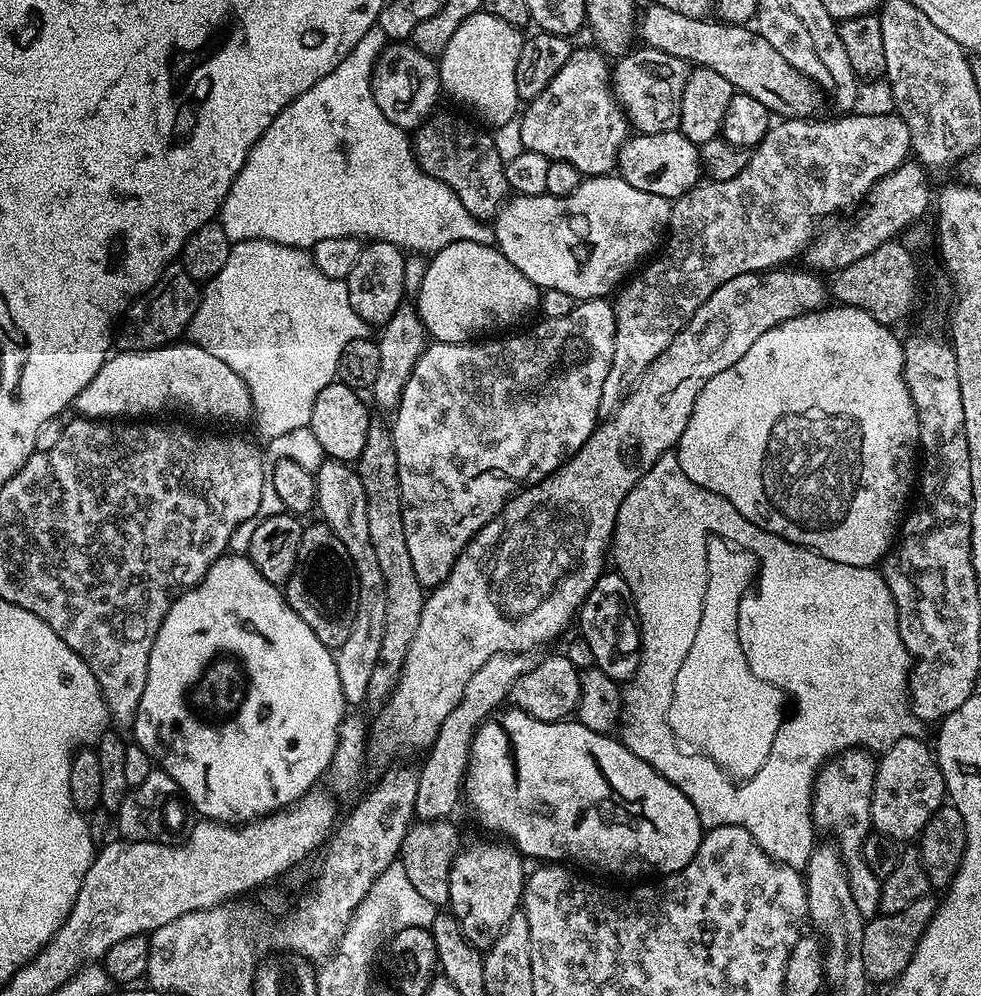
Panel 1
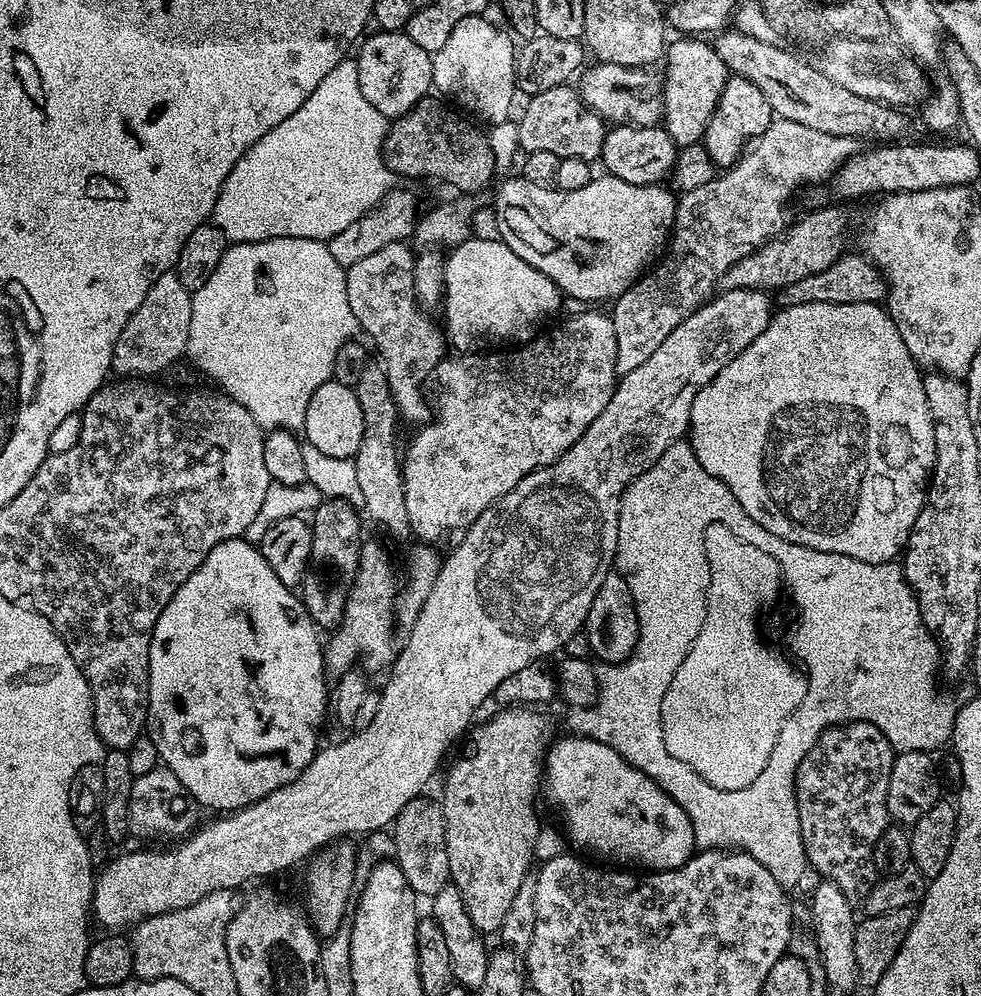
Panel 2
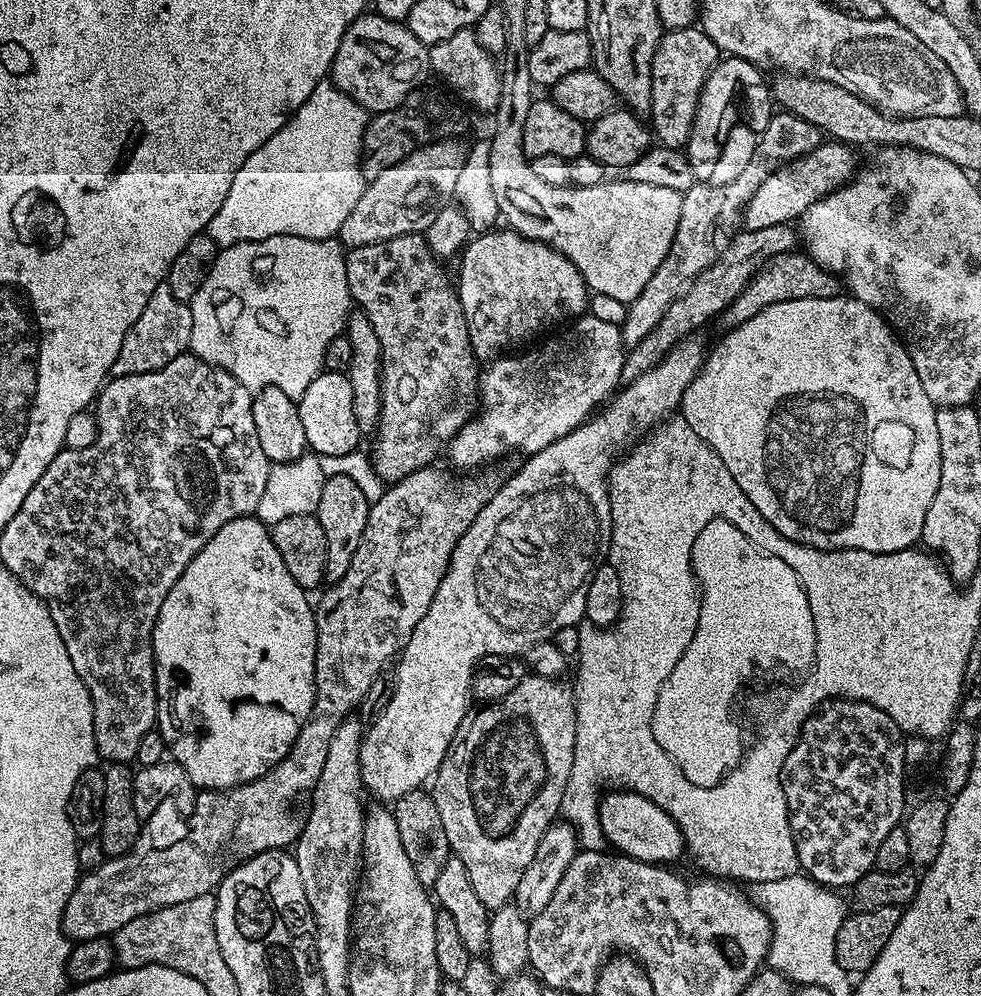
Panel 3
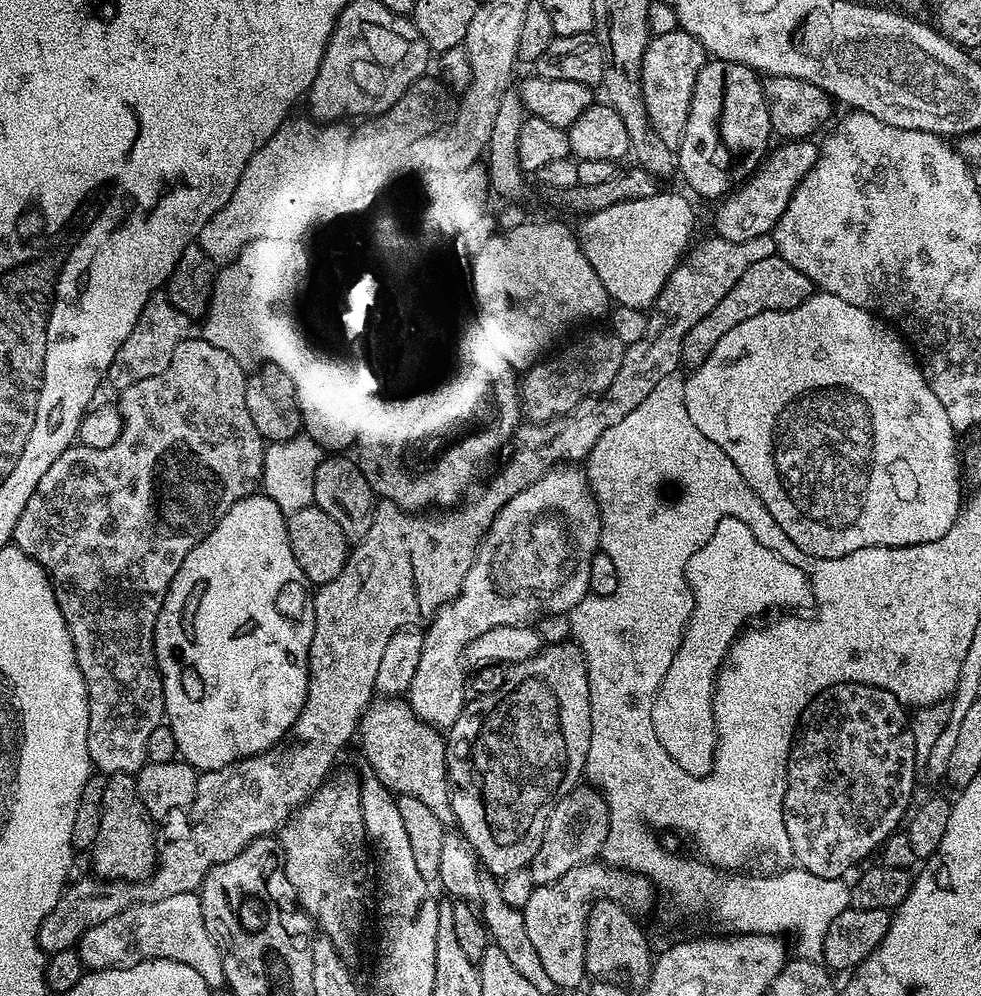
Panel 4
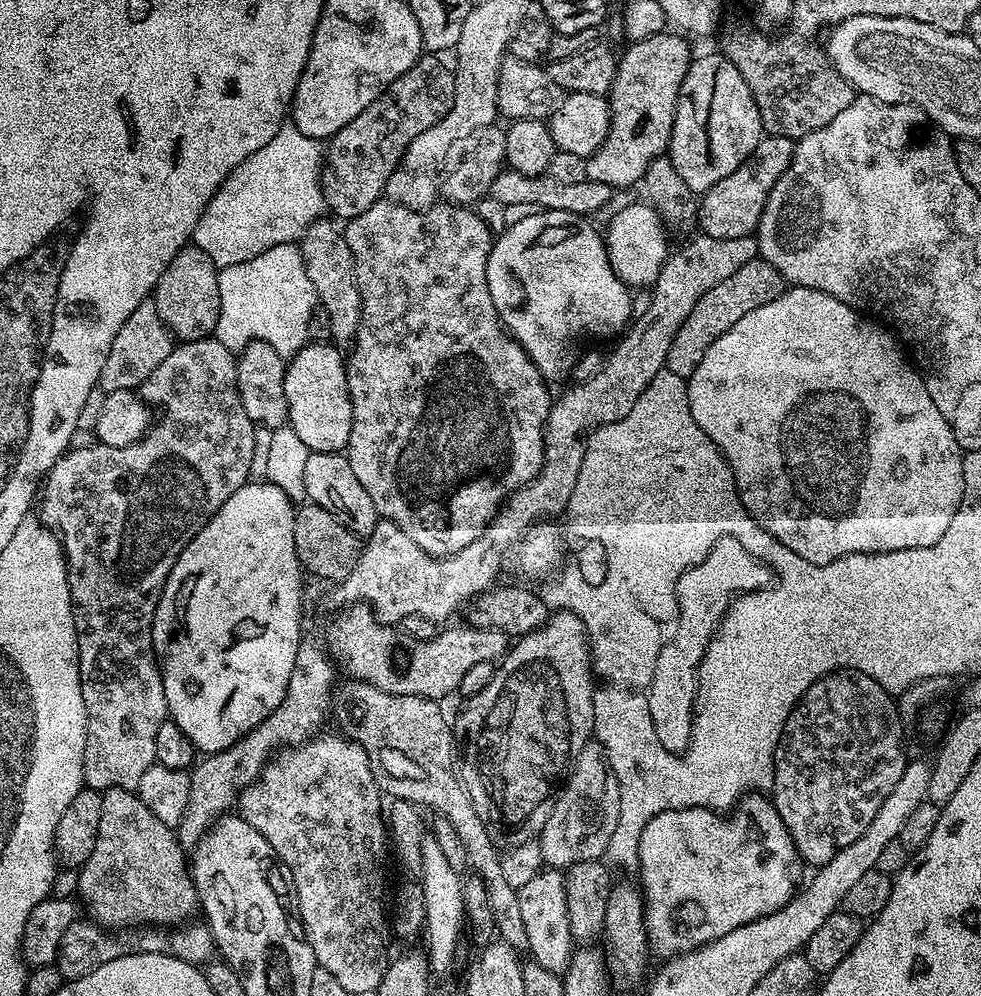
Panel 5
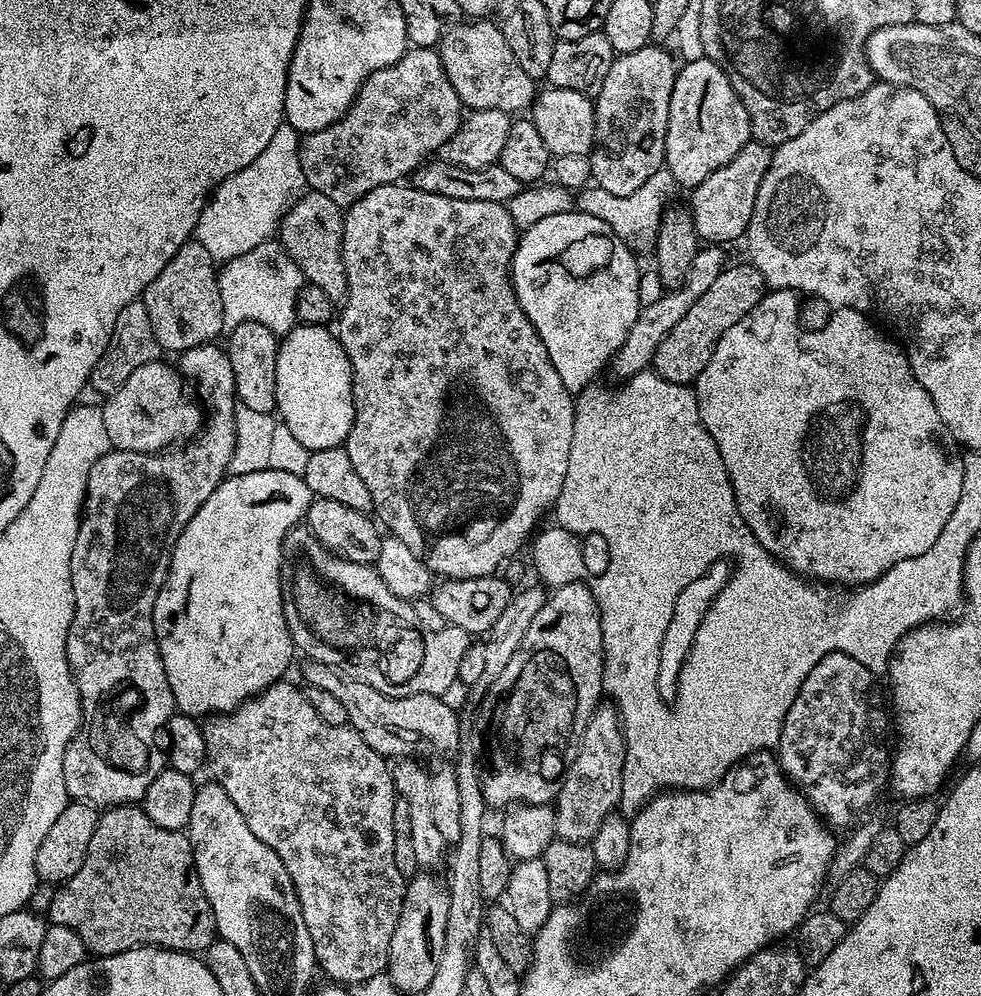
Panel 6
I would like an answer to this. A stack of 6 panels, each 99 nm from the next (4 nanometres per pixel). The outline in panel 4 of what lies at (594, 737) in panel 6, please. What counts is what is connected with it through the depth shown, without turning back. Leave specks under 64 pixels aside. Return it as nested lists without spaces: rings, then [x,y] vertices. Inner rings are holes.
[[[591,786],[573,788],[559,800],[554,810],[550,810],[538,854],[534,854],[526,869],[532,875],[533,885],[549,884],[562,878],[566,870],[574,870],[574,866],[595,861],[603,850],[607,833],[608,807],[603,796]]]

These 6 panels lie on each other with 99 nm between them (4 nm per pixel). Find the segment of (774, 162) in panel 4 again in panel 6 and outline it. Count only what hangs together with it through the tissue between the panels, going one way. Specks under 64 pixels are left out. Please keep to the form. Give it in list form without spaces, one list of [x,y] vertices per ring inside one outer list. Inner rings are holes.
[[[750,139],[726,166],[718,166],[710,178],[706,178],[697,188],[691,189],[690,211],[694,230],[701,241],[712,246],[728,246],[731,240],[745,235],[750,226],[750,214],[754,214],[754,198],[758,198],[758,186],[770,170],[773,149],[757,140]]]

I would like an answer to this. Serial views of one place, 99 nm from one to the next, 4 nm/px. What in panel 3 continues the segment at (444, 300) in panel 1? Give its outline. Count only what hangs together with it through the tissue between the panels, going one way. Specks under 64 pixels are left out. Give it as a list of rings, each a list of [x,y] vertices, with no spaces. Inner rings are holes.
[[[487,231],[469,239],[459,257],[459,260],[461,259],[460,284],[458,280],[460,305],[466,318],[473,353],[484,362],[499,357],[505,350],[511,349],[508,348],[511,344],[527,345],[535,341],[537,339],[535,336],[539,334],[543,324],[563,325],[573,318],[585,315],[589,307],[590,289],[584,283],[582,274],[562,253],[556,252],[549,245],[528,240],[516,231],[498,231]]]

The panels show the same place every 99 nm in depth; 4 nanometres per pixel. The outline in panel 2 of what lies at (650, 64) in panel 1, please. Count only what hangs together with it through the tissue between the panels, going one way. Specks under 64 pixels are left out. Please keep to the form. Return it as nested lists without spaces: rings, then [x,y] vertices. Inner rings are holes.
[[[592,62],[579,73],[579,80],[578,91],[582,102],[609,125],[629,124],[654,128],[661,123],[664,114],[664,77],[655,67],[631,68]]]

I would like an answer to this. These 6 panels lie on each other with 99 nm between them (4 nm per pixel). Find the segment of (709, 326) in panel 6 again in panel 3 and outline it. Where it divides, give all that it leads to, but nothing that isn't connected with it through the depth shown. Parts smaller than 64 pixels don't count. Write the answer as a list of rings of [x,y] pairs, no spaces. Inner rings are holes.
[[[793,250],[775,256],[756,271],[756,277],[746,286],[746,290],[742,290],[742,294],[734,298],[734,302],[730,302],[730,306],[724,309],[723,327],[728,330],[736,328],[742,322],[754,318],[758,310],[766,310],[766,306],[774,306],[774,302],[790,302],[798,298],[834,298],[841,295],[841,292],[841,277],[818,266],[803,251]]]

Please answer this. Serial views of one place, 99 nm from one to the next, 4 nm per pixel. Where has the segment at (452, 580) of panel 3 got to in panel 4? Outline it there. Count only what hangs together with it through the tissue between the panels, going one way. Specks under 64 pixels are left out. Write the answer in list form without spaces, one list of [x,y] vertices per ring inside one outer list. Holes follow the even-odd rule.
[[[557,466],[548,469],[546,474],[542,474],[542,478],[538,478],[538,482],[534,482],[530,486],[526,486],[526,490],[514,494],[514,498],[510,498],[506,502],[506,506],[502,506],[502,510],[496,515],[492,525],[489,526],[488,533],[480,541],[480,546],[476,550],[476,557],[462,582],[459,594],[452,599],[451,604],[442,605],[436,611],[436,615],[427,621],[426,627],[423,629],[424,641],[422,642],[422,652],[418,658],[418,668],[414,670],[414,676],[406,693],[406,702],[412,708],[412,715],[418,717],[419,720],[423,720],[424,723],[432,725],[437,730],[447,730],[452,727],[452,723],[458,718],[458,714],[466,703],[466,649],[470,642],[474,642],[474,638],[478,638],[480,634],[486,634],[486,630],[516,624],[528,626],[540,620],[543,616],[567,614],[572,611],[574,606],[578,606],[580,600],[589,595],[590,562],[600,548],[600,511],[596,506],[596,499],[592,496],[592,491],[588,488],[587,475],[581,469],[579,472],[576,468],[579,467]]]

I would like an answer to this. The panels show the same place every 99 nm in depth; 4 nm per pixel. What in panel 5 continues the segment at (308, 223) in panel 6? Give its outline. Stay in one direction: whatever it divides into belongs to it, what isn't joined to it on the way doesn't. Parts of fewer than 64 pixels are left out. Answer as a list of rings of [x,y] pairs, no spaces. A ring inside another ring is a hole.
[[[332,218],[314,221],[300,237],[298,247],[300,253],[304,255],[306,274],[316,291],[319,307],[324,308],[328,315],[331,343],[337,346],[351,345],[358,330],[362,298],[356,285],[356,276],[352,273],[350,246],[346,246],[341,225]]]

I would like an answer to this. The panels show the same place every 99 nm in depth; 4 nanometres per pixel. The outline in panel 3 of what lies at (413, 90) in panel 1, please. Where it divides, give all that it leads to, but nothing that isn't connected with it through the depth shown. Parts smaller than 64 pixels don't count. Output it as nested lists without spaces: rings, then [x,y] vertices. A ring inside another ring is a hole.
[[[368,10],[350,25],[346,34],[342,34],[330,79],[351,100],[360,104],[365,112],[385,112],[397,108],[414,89],[427,81],[424,79],[430,76],[428,49],[429,45],[414,38],[407,23],[387,20]]]

